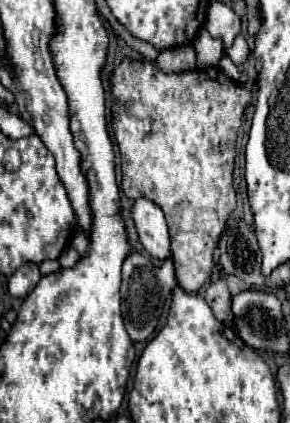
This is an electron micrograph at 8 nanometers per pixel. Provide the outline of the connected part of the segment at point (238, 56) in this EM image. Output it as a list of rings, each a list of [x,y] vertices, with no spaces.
[[[238,35],[236,39],[234,39],[234,43],[232,43],[232,47],[226,51],[226,55],[232,59],[232,63],[236,63],[236,65],[242,65],[244,61],[246,61],[246,57],[248,57],[248,43],[246,43],[246,39],[242,37],[242,35]]]

